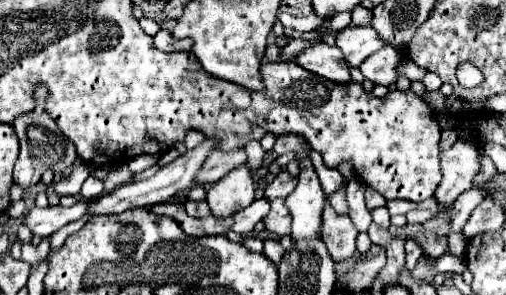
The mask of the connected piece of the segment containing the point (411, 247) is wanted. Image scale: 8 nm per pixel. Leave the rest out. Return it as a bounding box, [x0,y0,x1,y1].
[406,240,422,270]

